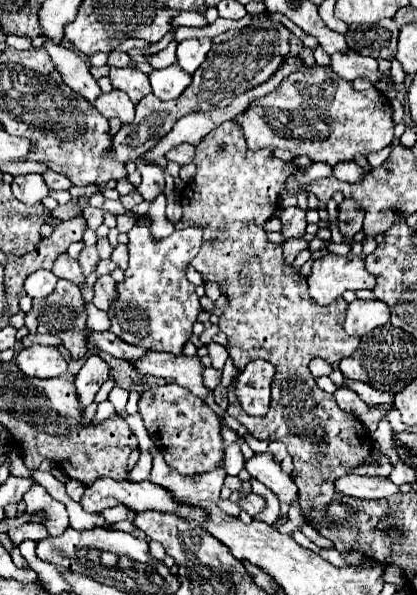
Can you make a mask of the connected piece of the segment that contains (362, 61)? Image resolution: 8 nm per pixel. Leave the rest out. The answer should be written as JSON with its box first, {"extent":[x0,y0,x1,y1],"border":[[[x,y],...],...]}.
{"extent":[331,49,379,85],"border":[[[347,49],[347,51],[341,51],[339,55],[331,55],[331,69],[347,79],[347,81],[353,81],[361,75],[369,77],[373,81],[373,85],[377,83],[379,79],[379,69],[377,69],[377,61],[373,57],[365,57],[365,55],[355,55],[355,51]]]}

